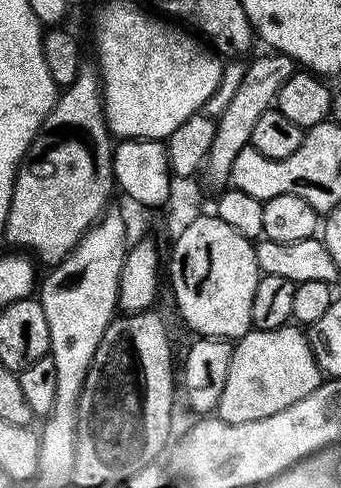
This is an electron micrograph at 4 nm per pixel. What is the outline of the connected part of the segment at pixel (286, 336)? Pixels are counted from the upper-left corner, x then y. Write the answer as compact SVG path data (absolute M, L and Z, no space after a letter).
M293 324L274 330L250 329L249 333L236 339L231 368L227 368L227 384L223 384L223 394L219 396L215 414L231 424L263 420L263 416L283 412L283 408L295 404L295 400L311 396L322 381L322 372L315 364L304 329Z

